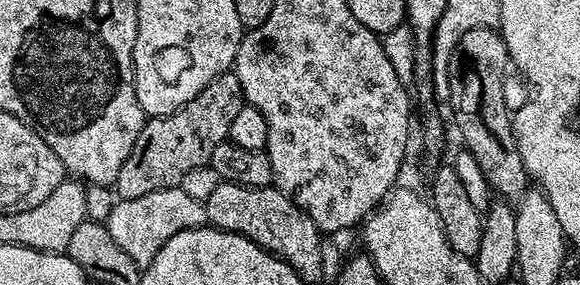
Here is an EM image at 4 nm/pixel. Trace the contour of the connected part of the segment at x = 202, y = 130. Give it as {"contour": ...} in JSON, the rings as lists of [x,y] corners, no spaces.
{"contour":[[[228,70],[213,78],[201,94],[177,111],[168,116],[150,117],[141,134],[137,134],[137,142],[133,142],[129,158],[121,162],[121,170],[113,185],[118,199],[145,198],[145,194],[153,194],[157,190],[178,188],[189,170],[210,165],[213,150],[228,139],[229,126],[233,126],[233,118],[244,103],[241,82],[235,71]]]}

